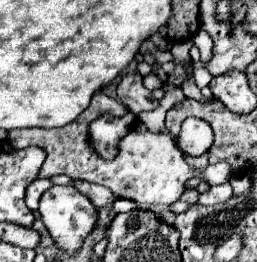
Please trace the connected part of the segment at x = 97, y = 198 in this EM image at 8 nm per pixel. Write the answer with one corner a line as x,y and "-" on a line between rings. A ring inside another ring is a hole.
80,180
74,182
74,186
76,186
80,192
88,194
90,200
92,200
92,204
96,204
96,208
108,206
108,204
112,204
112,202
118,200
106,186
98,186
98,184
90,184
90,182
80,182

